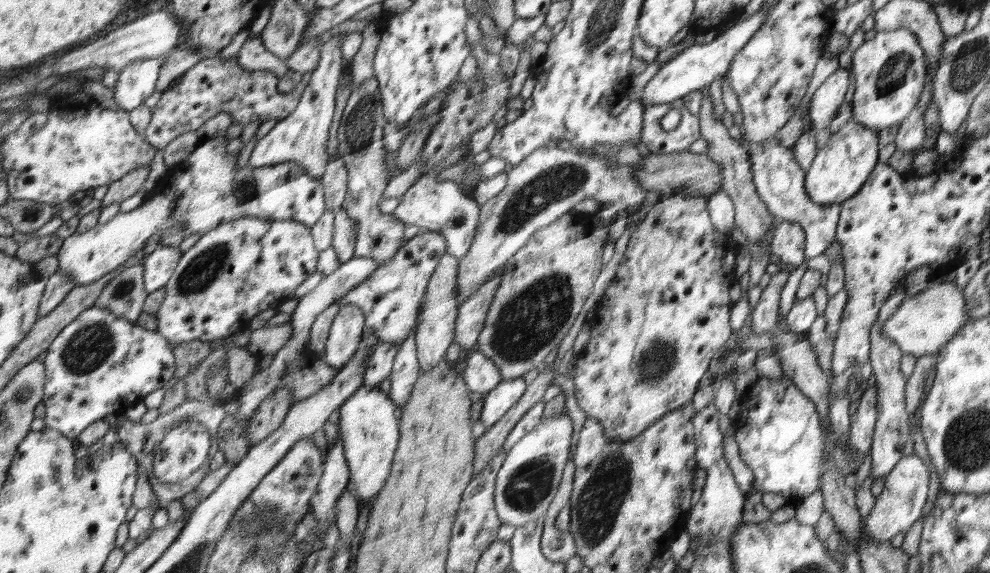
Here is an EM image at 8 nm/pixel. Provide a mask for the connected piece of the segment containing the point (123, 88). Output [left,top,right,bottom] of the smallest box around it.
[114,58,163,112]

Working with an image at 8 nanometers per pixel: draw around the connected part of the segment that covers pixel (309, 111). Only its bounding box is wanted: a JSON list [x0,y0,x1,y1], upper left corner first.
[247,35,345,179]

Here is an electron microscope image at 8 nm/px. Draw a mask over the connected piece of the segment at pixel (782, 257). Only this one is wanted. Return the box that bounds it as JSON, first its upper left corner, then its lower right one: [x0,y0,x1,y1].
[772,220,808,269]

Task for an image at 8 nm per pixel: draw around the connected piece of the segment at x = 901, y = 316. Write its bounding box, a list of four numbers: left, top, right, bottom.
[879,279,972,357]

